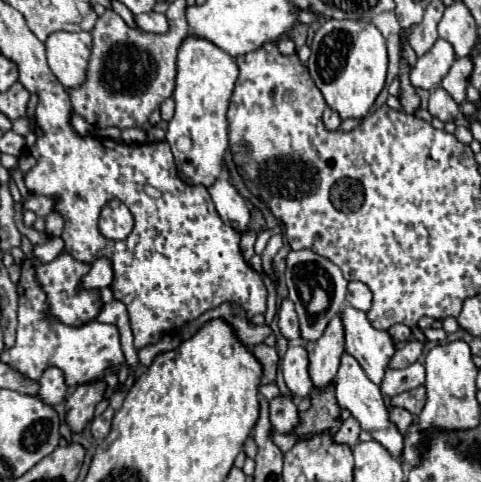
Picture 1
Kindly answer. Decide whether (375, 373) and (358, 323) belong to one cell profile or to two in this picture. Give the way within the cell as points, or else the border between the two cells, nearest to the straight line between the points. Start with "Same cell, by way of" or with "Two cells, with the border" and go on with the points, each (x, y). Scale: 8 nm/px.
Same cell, by way of (371, 348)

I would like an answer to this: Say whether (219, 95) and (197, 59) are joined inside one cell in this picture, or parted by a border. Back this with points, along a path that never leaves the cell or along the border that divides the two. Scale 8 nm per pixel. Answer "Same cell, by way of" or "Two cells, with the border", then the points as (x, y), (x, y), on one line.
Same cell, by way of (219, 92)

